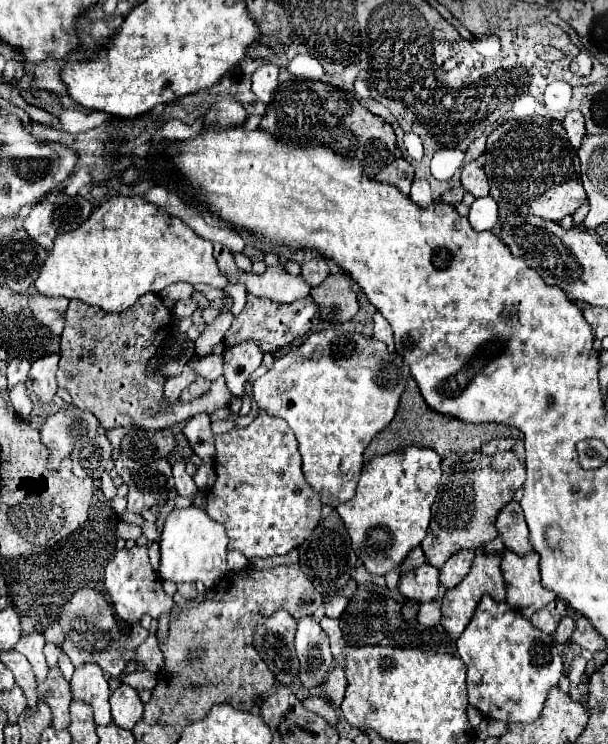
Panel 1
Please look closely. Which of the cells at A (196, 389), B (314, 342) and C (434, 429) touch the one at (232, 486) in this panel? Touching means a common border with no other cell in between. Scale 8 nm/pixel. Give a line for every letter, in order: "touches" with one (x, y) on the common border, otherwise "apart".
A: apart
B: touches (298, 451)
C: apart

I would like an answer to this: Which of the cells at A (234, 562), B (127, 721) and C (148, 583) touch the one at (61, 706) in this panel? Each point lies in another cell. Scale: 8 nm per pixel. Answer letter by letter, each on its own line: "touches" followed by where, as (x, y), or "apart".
A: apart
B: apart
C: apart

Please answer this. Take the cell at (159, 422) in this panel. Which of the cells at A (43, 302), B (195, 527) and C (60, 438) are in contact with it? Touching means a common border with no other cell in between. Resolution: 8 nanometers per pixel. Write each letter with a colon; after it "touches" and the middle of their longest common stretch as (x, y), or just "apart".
A: touches (64, 317)
B: apart
C: touches (91, 414)

